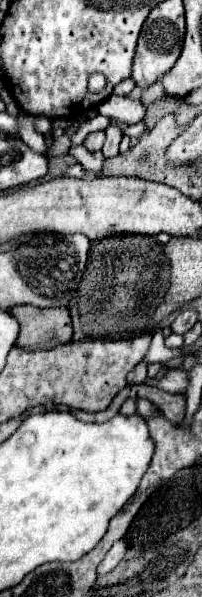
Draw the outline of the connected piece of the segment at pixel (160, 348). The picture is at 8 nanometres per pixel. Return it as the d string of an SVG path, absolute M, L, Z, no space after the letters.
M159 329L155 335L153 335L153 341L151 341L151 349L149 353L145 355L145 363L163 363L163 361L169 361L173 357L179 357L179 349L177 351L171 351L163 345L163 333Z

